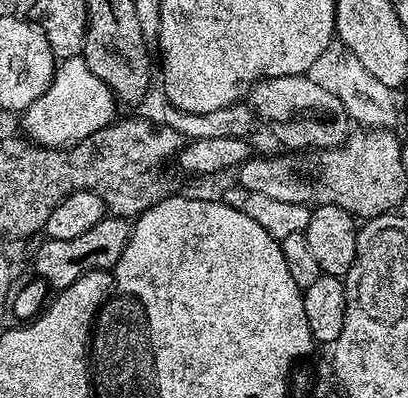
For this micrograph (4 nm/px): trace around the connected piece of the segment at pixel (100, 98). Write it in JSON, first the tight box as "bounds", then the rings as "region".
{"bounds":[24,55,118,147],"region":[[[81,55],[62,59],[56,64],[49,88],[30,107],[25,108],[24,134],[34,144],[43,147],[68,147],[91,133],[110,126],[118,114],[116,106],[118,104],[113,90],[103,85],[103,81],[95,77],[95,73],[91,73]]]}

